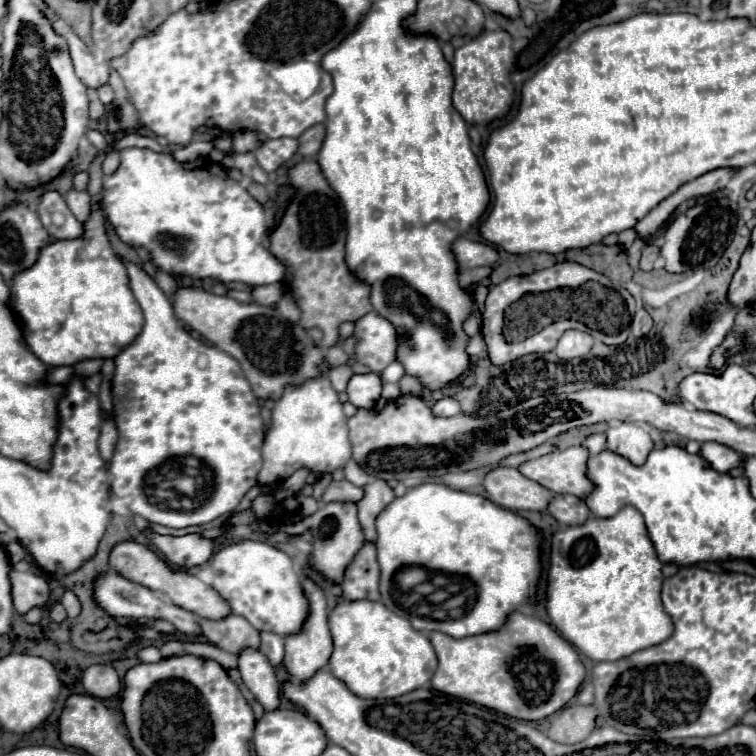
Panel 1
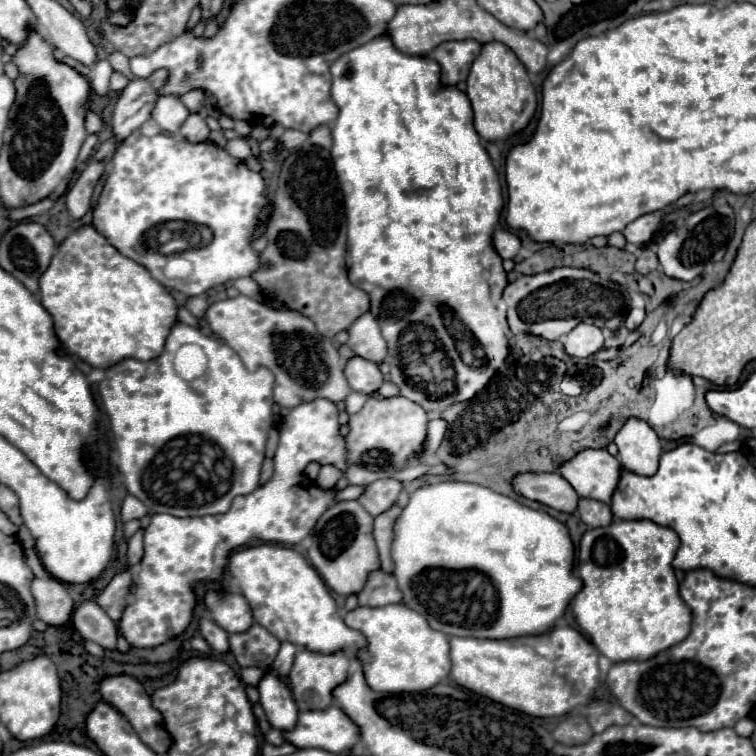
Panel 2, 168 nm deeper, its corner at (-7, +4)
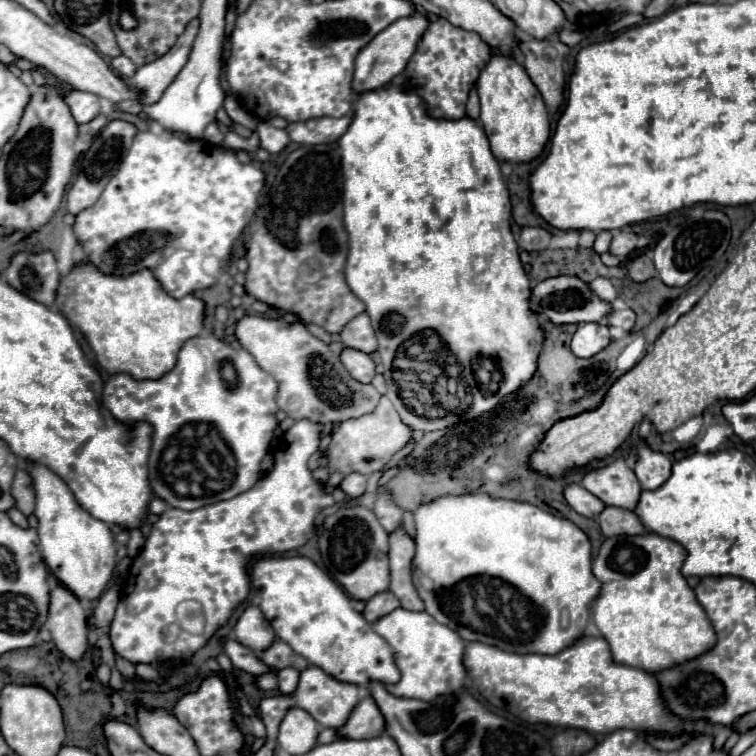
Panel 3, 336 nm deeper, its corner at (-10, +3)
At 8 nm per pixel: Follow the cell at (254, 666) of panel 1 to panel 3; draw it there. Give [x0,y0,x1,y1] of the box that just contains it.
[278,709,316,755]

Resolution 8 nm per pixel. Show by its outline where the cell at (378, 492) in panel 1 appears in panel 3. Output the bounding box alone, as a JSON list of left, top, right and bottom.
[390,525,422,611]

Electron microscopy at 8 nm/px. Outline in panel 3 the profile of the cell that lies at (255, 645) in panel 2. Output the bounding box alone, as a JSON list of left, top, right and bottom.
[258,639,308,671]

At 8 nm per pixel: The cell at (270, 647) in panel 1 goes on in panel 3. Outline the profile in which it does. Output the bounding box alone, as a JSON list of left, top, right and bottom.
[278,667,298,695]

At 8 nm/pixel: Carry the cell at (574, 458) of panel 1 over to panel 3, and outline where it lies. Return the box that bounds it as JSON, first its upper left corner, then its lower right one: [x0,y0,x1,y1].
[582,459,642,509]

